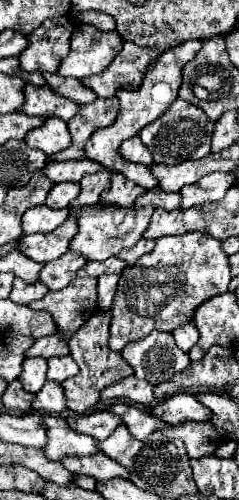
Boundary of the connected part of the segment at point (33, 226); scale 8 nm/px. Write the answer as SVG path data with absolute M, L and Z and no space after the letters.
M33 206L23 214L23 232L35 234L35 232L53 232L57 226L61 226L69 216L69 210L51 210L49 206Z

